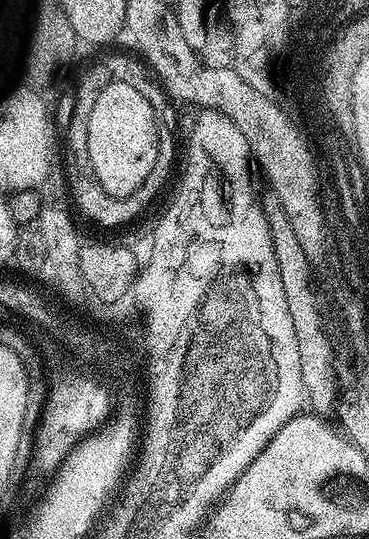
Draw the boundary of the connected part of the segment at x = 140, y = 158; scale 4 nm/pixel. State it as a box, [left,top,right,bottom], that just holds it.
[88,79,148,196]

